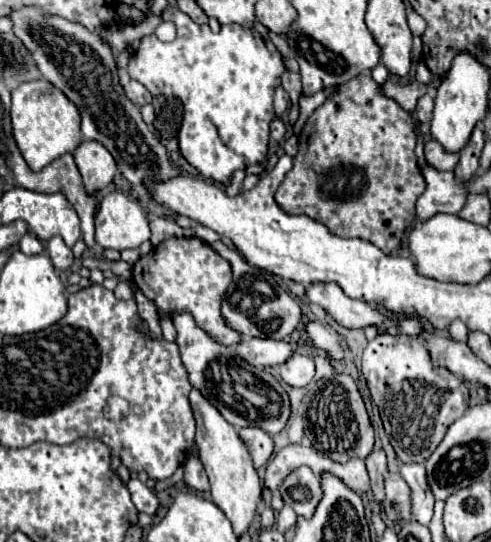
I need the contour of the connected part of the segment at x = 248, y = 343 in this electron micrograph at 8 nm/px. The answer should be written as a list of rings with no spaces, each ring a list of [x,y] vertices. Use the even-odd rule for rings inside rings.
[[[242,338],[238,344],[238,356],[252,366],[278,366],[292,356],[294,346],[284,340],[264,338]]]

